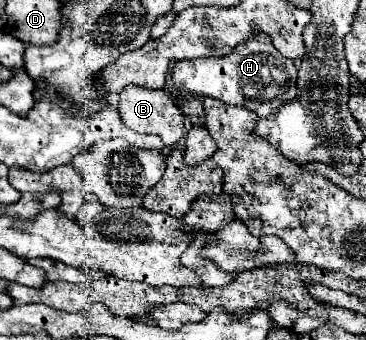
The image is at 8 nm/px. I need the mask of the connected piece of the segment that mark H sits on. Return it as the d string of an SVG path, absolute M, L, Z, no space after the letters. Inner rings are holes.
M263 31L251 33L247 41L237 45L231 53L223 57L199 57L199 59L183 59L175 61L171 69L173 85L197 99L213 97L227 105L239 105L245 107L257 117L269 117L285 105L287 101L295 99L297 93L297 67L291 59L283 57L271 43L271 37Z

